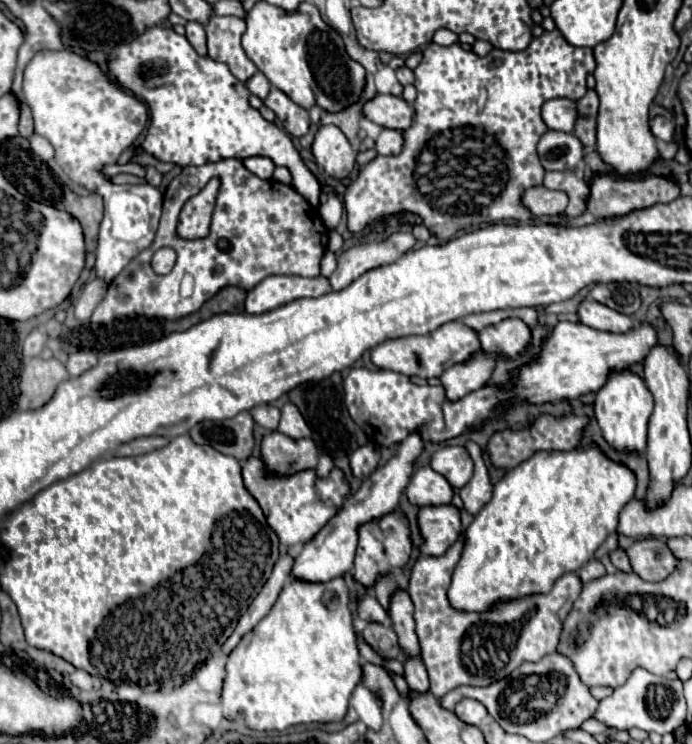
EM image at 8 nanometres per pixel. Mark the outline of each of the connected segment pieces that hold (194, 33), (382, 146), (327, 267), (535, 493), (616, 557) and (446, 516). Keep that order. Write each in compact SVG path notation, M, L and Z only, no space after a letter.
M187 23L185 25L185 29L187 29L187 41L191 43L191 47L201 55L201 57L205 57L207 55L207 35L203 33L203 25L201 23Z
M383 129L375 149L379 155L399 155L403 149L403 133L397 129Z
M327 251L323 255L323 261L321 261L321 275L323 277L329 277L333 271L335 271L335 253L333 251Z
M597 445L573 451L539 451L519 467L503 475L495 485L491 501L475 515L473 523L463 531L463 553L453 571L447 597L453 609L487 611L499 601L515 601L531 593L549 593L553 583L571 571L583 567L597 547L617 529L619 511L635 493L637 479L621 463L609 461Z
M621 549L611 551L611 561L613 561L613 565L615 565L619 571L623 571L623 573L631 573L631 571L633 571L633 569L631 569L631 563L629 563L629 557L627 557L627 553L625 553L625 551L621 551Z
M455 505L423 507L419 511L419 529L425 539L423 555L443 555L461 535L459 509Z

